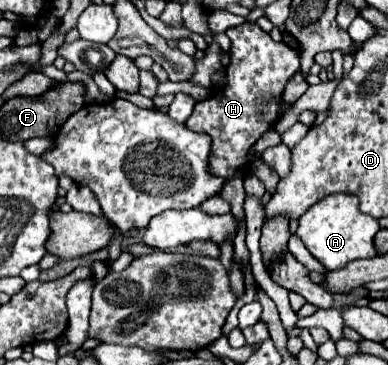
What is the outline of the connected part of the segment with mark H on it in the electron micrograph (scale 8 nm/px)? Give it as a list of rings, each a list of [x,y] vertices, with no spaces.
[[[252,22],[228,28],[226,34],[232,40],[226,84],[220,86],[212,98],[194,106],[186,126],[194,132],[206,132],[212,138],[210,172],[232,178],[236,172],[244,172],[248,148],[278,120],[284,86],[290,76],[300,70],[300,52],[284,42],[274,42],[270,34]]]

